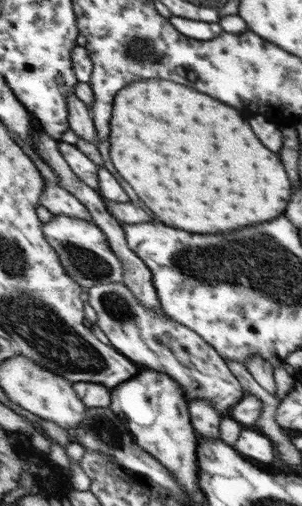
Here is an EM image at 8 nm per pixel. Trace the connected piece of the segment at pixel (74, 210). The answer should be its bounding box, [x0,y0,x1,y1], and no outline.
[44,184,93,220]

